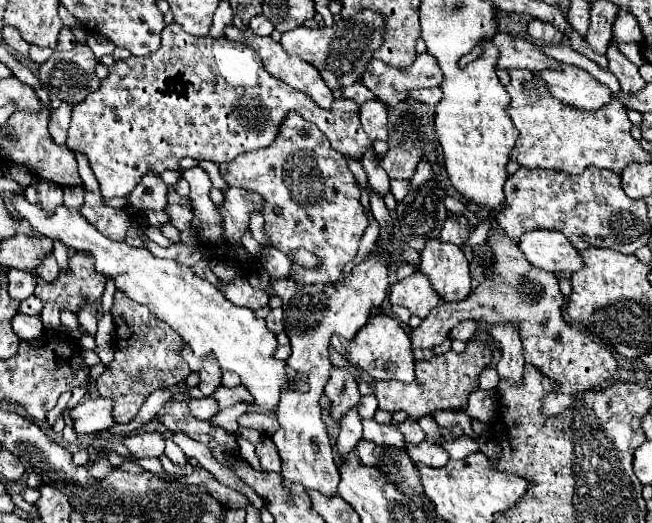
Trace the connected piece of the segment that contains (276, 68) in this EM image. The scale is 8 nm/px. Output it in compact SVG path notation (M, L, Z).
M228 26L228 28L226 28L226 38L234 38L234 40L244 40L244 42L248 42L248 46L254 48L254 50L260 54L266 72L270 72L272 76L280 78L280 80L286 82L288 86L306 92L306 94L308 94L316 104L320 104L322 108L330 108L330 104L334 102L332 90L324 84L322 76L318 76L318 70L316 70L310 62L306 64L306 60L302 60L302 58L298 58L298 56L288 56L286 50L282 50L280 42L274 42L270 36L258 36L258 34L254 34L254 32L242 32L242 30L238 30L236 26Z

